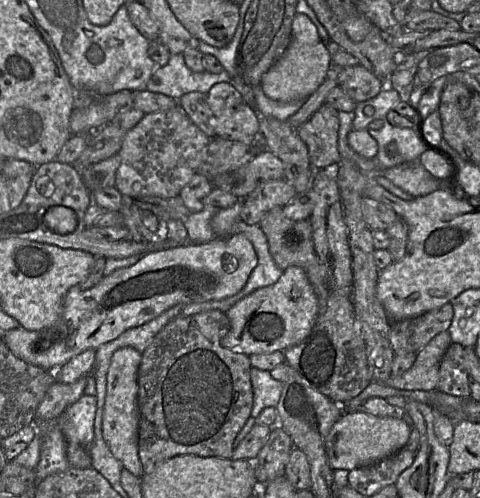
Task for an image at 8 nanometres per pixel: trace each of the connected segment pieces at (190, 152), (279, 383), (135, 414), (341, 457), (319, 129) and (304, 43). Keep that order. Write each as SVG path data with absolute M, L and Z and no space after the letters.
M177 104L167 111L144 114L142 119L124 134L117 153L120 164L116 172L115 188L131 198L156 196L163 199L179 197L190 214L201 212L205 198L214 189L211 180L195 174L189 161L209 144L204 134Z
M284 362L270 372L251 367L250 378L253 389L250 417L257 418L263 409L277 406L283 384L288 379L288 364Z
M132 347L120 348L111 357L107 371L106 398L102 416L102 436L113 456L119 460L124 469L137 477L142 477L142 464L138 454L140 411L138 407L138 369L141 363L141 353Z
M360 411L344 412L326 437L325 449L332 470L353 470L371 465L403 449L410 437L412 426L402 417L380 417Z
M323 104L298 128L300 139L308 148L310 163L314 169L326 169L338 164L338 111Z
M296 13L292 21L291 40L281 57L261 78L265 95L275 101L292 102L310 96L324 81L332 65L327 46L319 37L312 21Z

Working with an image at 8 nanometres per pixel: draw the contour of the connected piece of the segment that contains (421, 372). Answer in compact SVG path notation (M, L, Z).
M441 332L417 354L414 364L400 376L390 376L386 385L405 391L430 391L438 388L440 362L452 344L448 332Z

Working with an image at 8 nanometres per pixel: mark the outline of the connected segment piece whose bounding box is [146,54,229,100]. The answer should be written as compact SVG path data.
M171 54L166 65L155 67L146 90L178 100L190 92L207 94L215 84L226 81L229 81L229 76L225 69L219 74L193 72L186 66L182 54Z

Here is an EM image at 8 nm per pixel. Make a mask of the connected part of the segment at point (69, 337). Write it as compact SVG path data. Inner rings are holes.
M243 234L215 238L205 244L186 243L165 250L151 251L143 254L133 266L104 276L98 284L89 289L70 289L64 297L59 319L50 328L28 331L19 326L6 331L1 337L15 357L54 372L74 356L88 349L96 350L126 330L141 326L178 304L217 301L234 296L246 285L257 261L253 244Z

